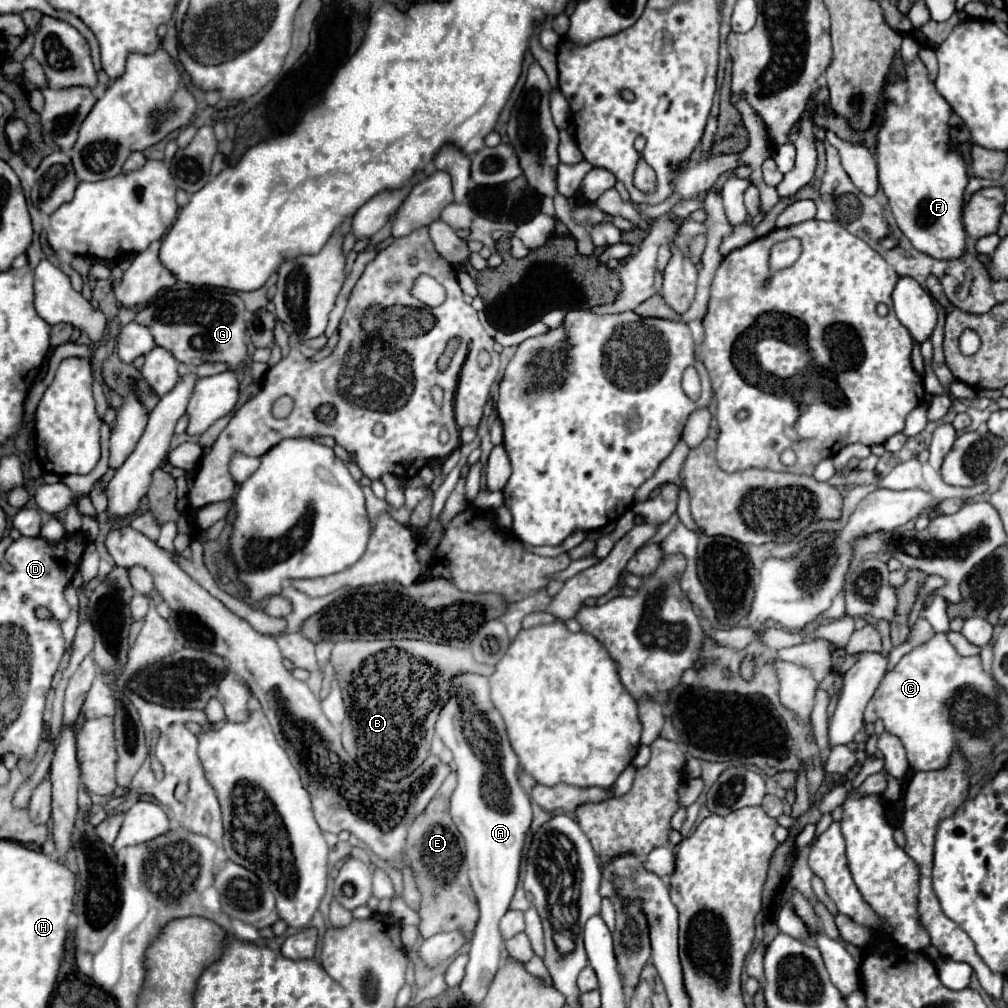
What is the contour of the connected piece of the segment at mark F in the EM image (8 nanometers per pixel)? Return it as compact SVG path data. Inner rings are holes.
M911 34L903 36L901 58L907 68L907 78L885 88L885 122L877 140L879 184L889 198L897 226L915 250L935 260L957 260L967 254L967 234L961 222L967 168L963 158L947 142L951 106L927 78L927 70L917 56L919 48L919 42Z

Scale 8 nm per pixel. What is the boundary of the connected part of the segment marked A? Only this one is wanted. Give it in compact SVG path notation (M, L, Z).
M461 672L451 678L449 686L449 700L443 704L437 724L435 724L435 734L443 740L443 744L453 752L453 766L459 776L459 784L451 796L451 818L457 824L467 852L465 852L465 862L469 868L469 880L473 884L477 902L479 902L479 922L475 928L475 934L469 944L469 962L465 968L465 978L461 982L461 992L465 1002L471 1006L479 1006L481 1000L485 998L499 962L501 962L501 946L503 946L503 936L499 930L499 920L503 914L509 910L509 902L513 898L517 878L519 878L519 864L521 864L521 850L525 842L525 834L531 824L531 802L525 790L521 788L517 780L517 756L511 750L505 724L501 716L497 714L493 702L491 702L491 692L489 692L489 678L473 672Z

